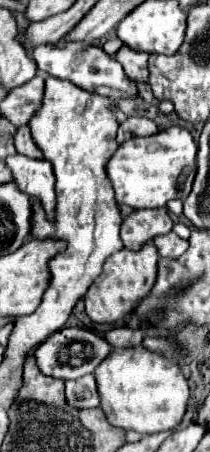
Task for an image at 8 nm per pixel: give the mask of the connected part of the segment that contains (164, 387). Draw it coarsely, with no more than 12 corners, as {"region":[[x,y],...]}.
{"region":[[142,346],[94,376],[116,428],[178,428],[190,398],[180,366]]}

